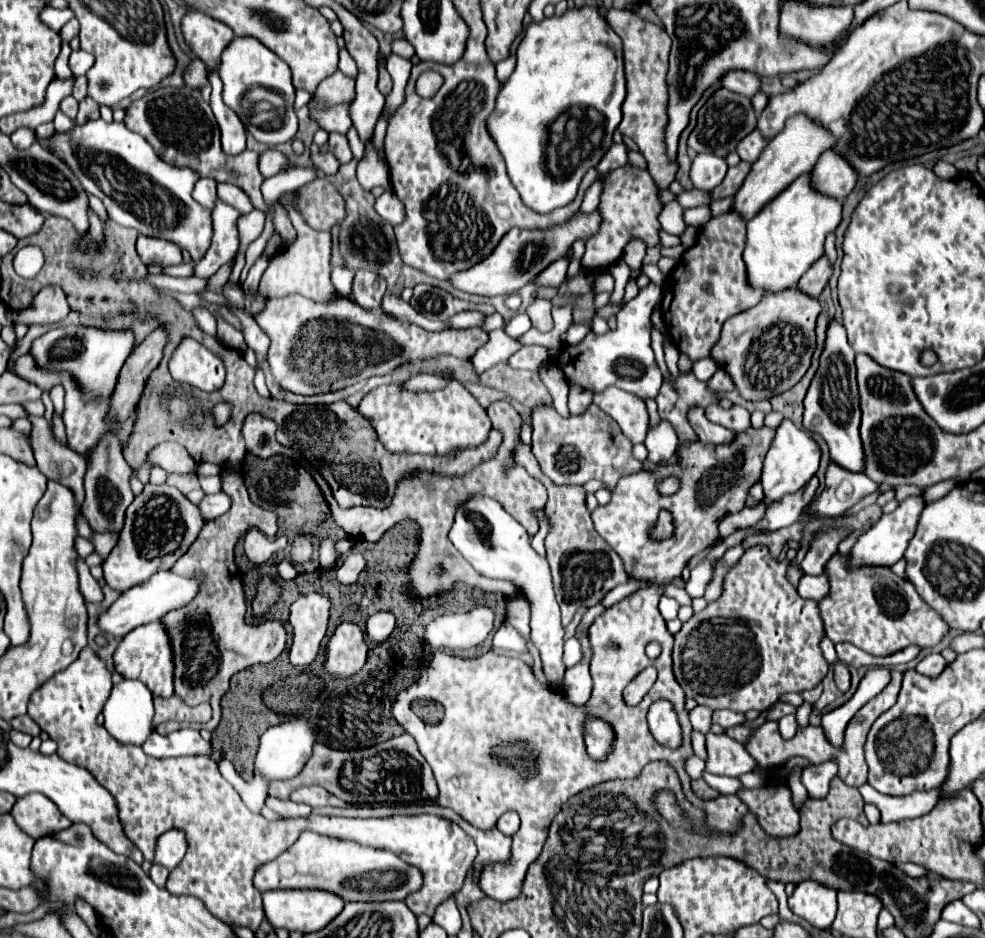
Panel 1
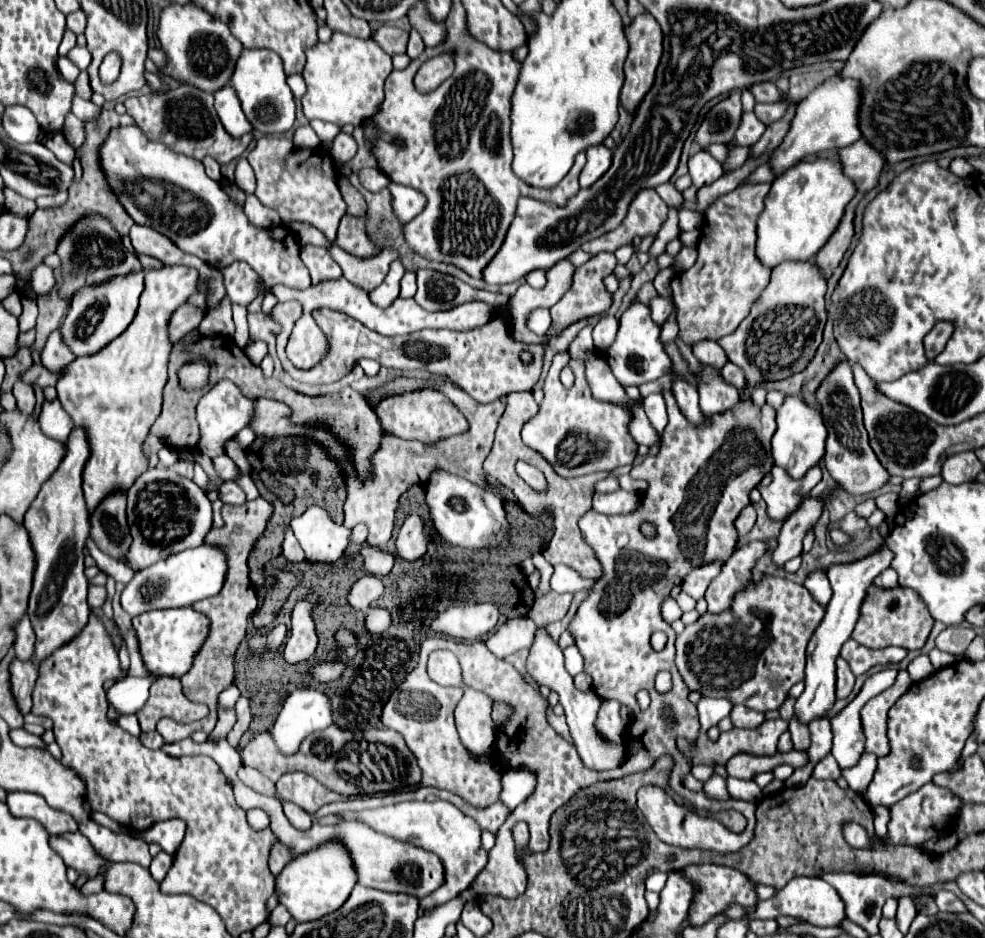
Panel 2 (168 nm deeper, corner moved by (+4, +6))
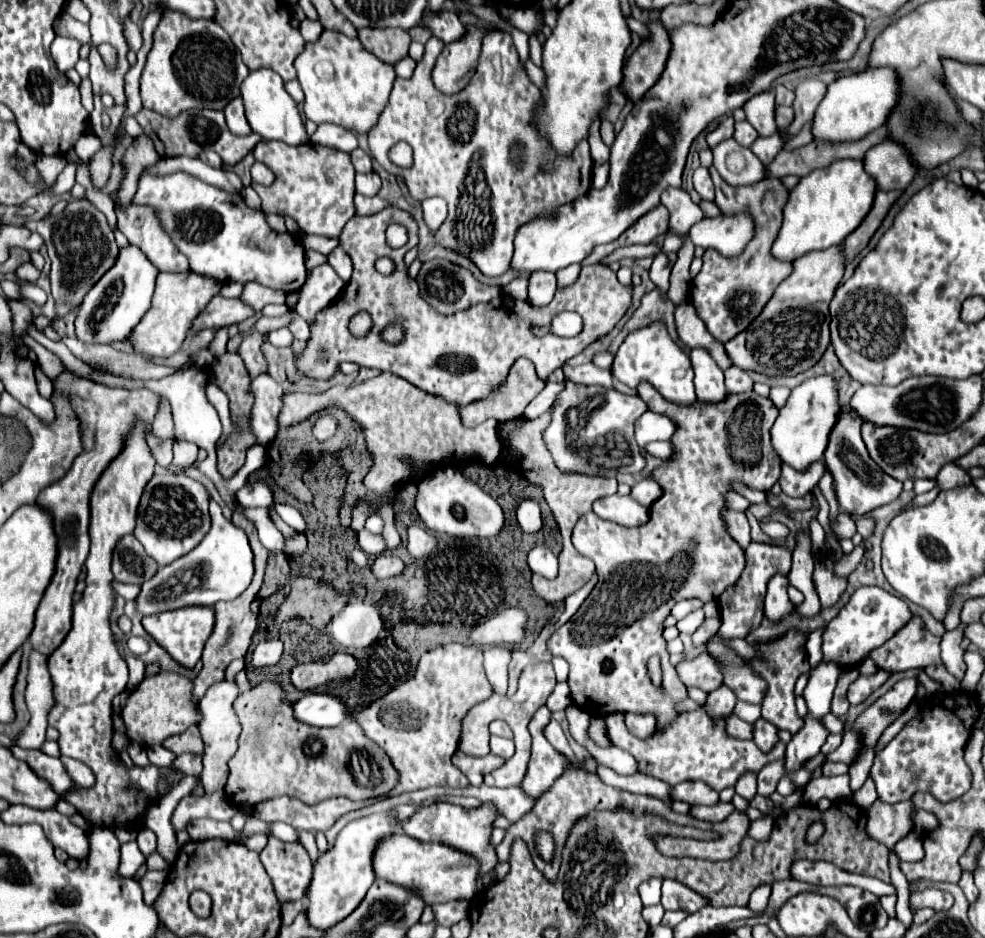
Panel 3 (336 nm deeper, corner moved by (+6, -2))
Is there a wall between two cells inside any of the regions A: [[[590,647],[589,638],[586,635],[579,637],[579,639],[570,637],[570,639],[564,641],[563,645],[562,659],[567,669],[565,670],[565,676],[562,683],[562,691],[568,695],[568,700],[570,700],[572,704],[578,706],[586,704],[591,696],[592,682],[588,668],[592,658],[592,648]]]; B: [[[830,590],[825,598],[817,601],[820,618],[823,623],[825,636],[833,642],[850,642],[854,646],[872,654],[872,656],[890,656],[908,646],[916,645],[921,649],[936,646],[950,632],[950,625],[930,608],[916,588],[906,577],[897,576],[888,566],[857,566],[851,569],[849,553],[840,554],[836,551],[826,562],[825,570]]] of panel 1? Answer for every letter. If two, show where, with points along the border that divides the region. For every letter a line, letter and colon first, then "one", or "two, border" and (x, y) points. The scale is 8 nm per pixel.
A: two, border (579, 639), (581, 658), (567, 668)
B: one

